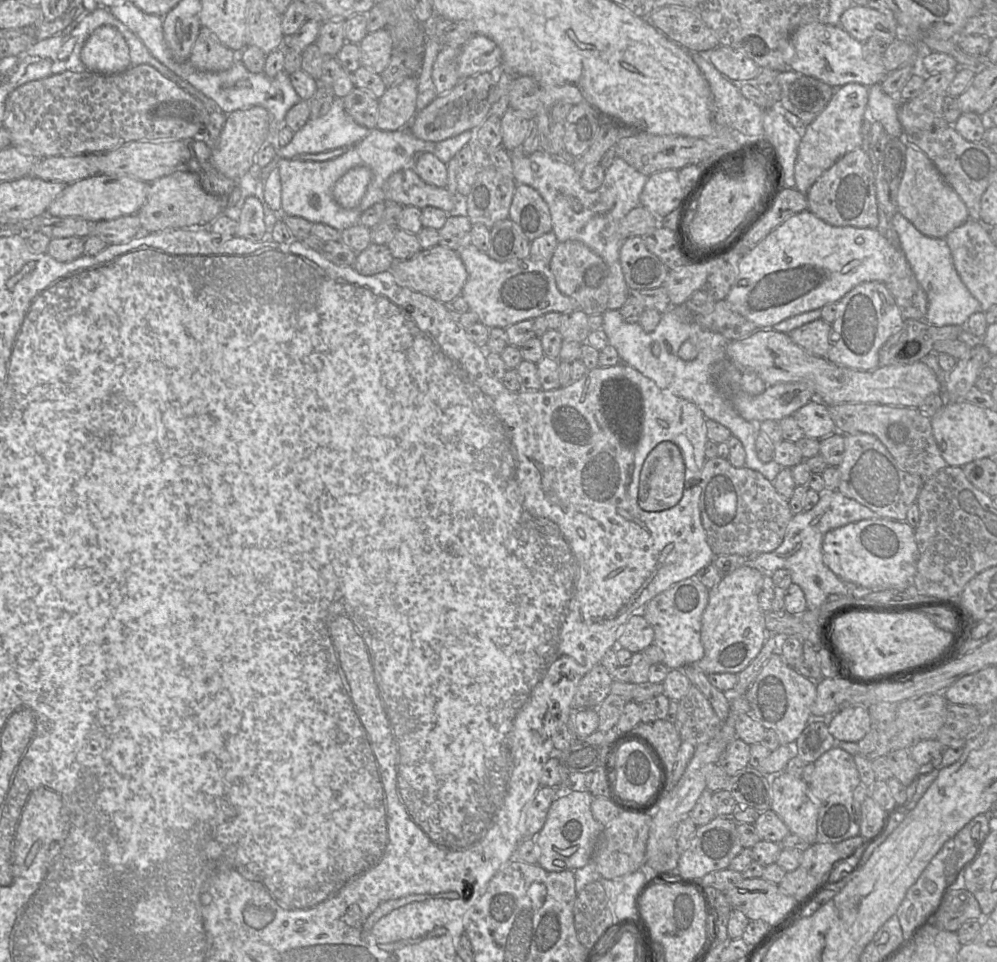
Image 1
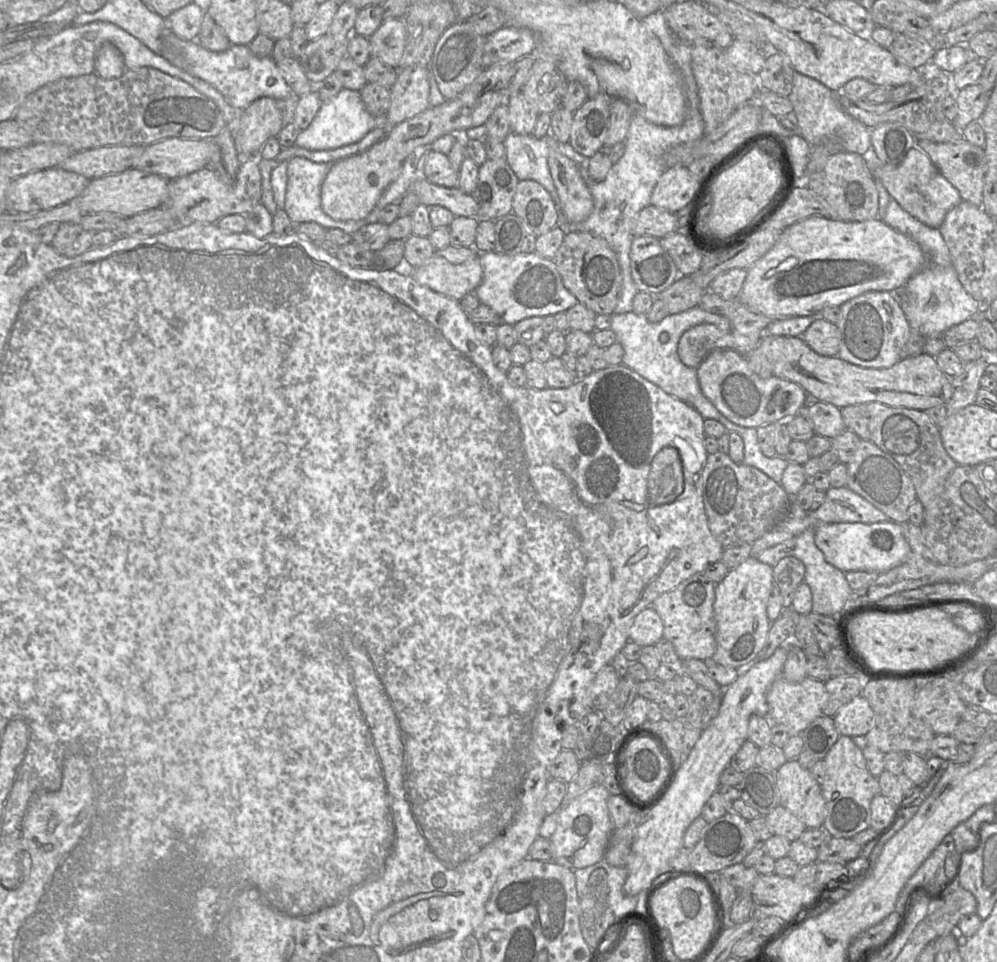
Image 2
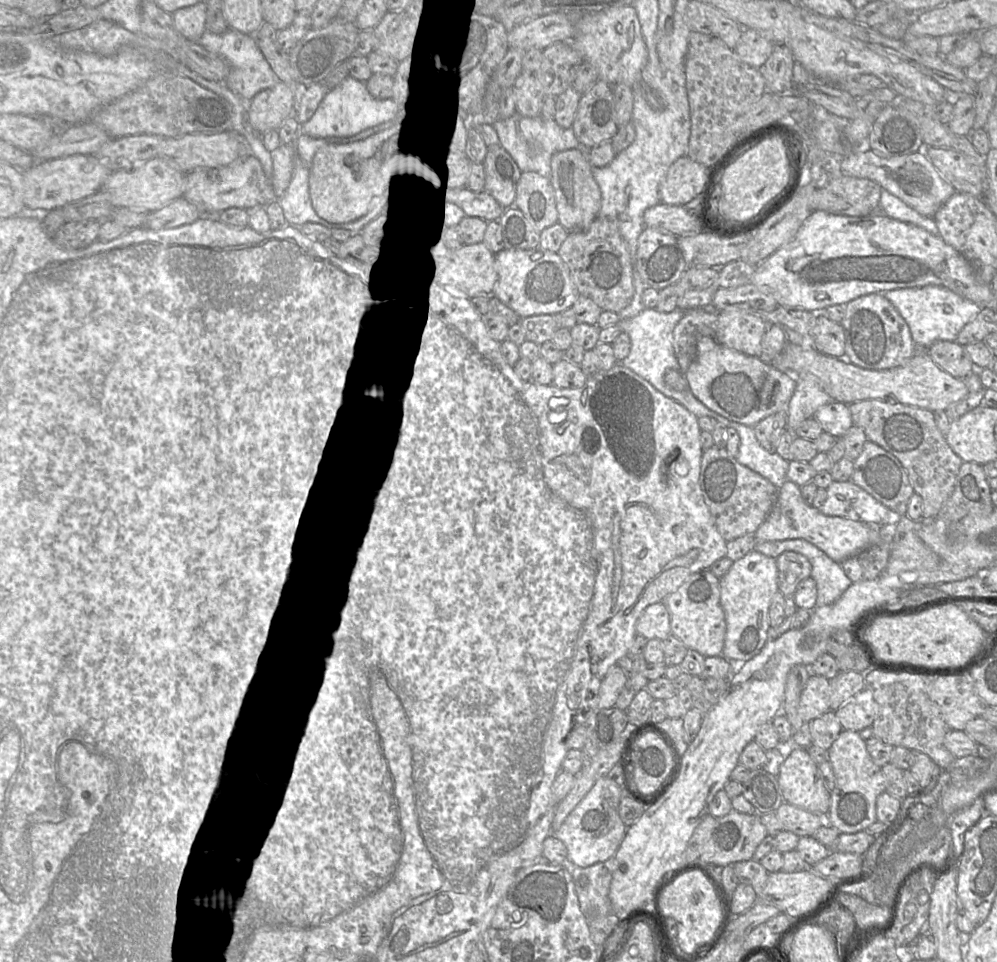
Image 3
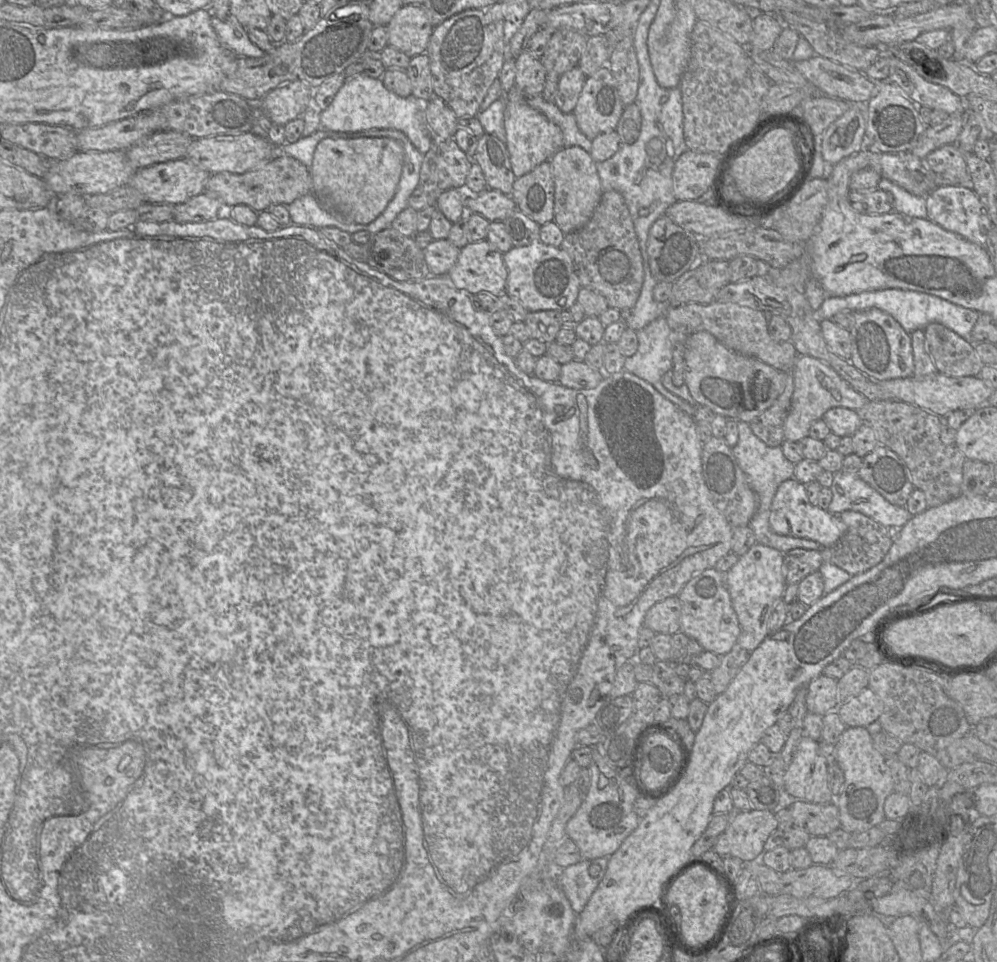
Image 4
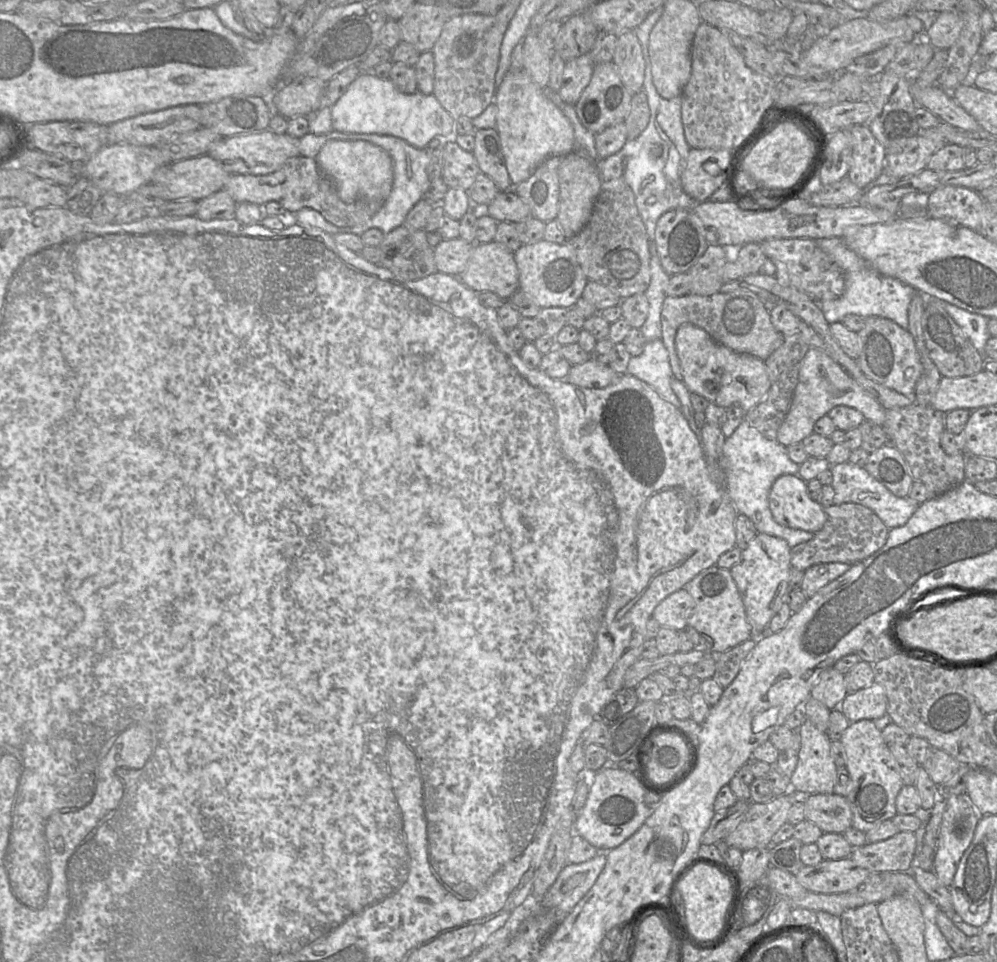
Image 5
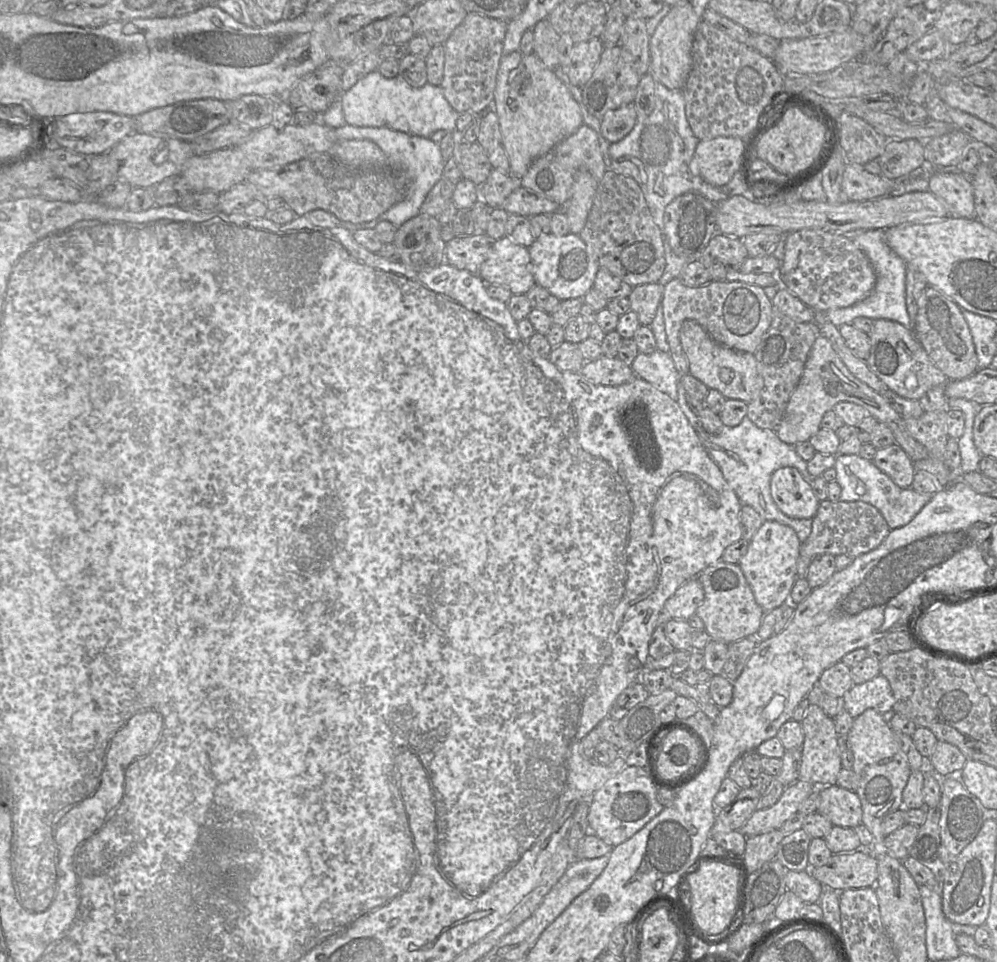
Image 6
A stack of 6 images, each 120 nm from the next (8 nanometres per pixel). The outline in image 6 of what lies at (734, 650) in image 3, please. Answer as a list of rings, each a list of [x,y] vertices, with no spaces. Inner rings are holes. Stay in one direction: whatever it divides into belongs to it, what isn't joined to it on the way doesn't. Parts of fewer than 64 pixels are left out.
[[[764,521],[749,542],[747,552],[739,566],[754,594],[755,600],[765,613],[789,601],[790,592],[797,578],[797,562],[801,541],[789,526],[776,521]]]

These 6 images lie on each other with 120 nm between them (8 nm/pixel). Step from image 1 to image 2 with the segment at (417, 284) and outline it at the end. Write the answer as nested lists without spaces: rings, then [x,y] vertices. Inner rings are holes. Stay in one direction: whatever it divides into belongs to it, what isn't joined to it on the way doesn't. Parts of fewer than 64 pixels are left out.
[[[449,245],[444,249],[436,250],[433,256],[421,266],[409,270],[420,284],[456,301],[469,293],[474,293],[483,278],[479,252],[474,247]]]

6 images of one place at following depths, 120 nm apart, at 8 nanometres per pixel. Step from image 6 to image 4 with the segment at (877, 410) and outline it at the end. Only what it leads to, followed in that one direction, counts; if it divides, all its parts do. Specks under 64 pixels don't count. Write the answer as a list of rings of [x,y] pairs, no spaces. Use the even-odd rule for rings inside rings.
[[[799,356],[791,370],[793,378],[793,394],[791,406],[784,423],[784,440],[798,442],[808,437],[813,422],[822,419],[830,408],[843,407],[860,411],[868,400],[854,390],[831,367],[810,356]]]

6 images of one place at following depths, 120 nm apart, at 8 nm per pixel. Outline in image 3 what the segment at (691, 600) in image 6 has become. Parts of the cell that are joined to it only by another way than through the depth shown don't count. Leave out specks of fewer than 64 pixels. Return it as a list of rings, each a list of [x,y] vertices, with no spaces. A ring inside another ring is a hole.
[[[664,602],[646,607],[637,621],[636,634],[647,640],[664,640],[671,635],[670,615]]]

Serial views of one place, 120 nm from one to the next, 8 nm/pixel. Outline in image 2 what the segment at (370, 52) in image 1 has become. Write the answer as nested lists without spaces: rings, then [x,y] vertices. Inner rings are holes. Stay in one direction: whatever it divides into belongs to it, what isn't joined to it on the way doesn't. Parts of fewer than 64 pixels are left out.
[[[404,18],[383,20],[369,38],[371,57],[380,59],[390,67],[398,68],[406,45],[406,38]]]

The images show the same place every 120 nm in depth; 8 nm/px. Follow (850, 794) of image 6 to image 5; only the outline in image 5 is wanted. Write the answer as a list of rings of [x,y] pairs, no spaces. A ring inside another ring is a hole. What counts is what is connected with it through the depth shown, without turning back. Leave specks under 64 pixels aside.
[[[811,794],[805,801],[805,820],[816,824],[823,833],[841,833],[852,827],[852,812],[845,796]]]

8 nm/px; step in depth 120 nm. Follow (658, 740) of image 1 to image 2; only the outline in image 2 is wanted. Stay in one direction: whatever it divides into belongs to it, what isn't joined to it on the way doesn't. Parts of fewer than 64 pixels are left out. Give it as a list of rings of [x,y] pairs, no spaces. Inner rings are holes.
[[[662,719],[657,722],[646,720],[640,728],[655,734],[661,740],[671,757],[675,770],[678,771],[682,764],[683,720]]]

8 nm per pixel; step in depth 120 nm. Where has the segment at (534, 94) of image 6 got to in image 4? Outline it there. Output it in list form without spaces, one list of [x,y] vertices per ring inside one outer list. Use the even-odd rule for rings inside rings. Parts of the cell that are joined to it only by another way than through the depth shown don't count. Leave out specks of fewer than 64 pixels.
[[[517,87],[511,88],[506,94],[504,110],[504,127],[506,132],[506,147],[513,173],[516,178],[521,177],[542,162],[549,161],[553,154],[562,147],[561,129],[548,120],[540,111],[527,103],[527,96]]]

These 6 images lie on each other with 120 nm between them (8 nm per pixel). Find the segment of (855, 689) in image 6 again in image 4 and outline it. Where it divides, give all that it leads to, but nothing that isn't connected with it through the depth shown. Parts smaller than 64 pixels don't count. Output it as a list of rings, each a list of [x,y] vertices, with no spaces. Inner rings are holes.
[[[866,687],[842,702],[836,711],[847,727],[867,727],[878,720],[883,712],[883,704],[880,698]]]

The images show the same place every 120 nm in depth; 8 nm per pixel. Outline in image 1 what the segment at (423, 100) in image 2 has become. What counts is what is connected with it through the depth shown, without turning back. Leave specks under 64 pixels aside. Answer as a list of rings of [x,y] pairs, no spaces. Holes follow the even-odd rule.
[[[410,76],[388,87],[378,99],[376,128],[396,131],[407,127],[417,113],[418,77]]]

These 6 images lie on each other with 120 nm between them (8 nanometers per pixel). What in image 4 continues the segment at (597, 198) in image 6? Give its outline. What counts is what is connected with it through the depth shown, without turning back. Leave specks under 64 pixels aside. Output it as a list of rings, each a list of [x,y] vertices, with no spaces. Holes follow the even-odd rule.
[[[618,191],[603,192],[590,220],[582,228],[566,234],[559,247],[569,255],[582,287],[601,294],[610,308],[629,311],[635,306],[644,280],[643,260],[630,212]]]

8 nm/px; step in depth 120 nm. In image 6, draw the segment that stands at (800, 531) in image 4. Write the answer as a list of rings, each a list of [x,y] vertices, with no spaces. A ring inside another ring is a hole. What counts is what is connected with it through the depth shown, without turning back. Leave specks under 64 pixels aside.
[[[795,467],[779,468],[771,475],[770,491],[772,498],[785,515],[795,519],[813,519],[816,515],[820,501],[813,493],[809,480]]]

